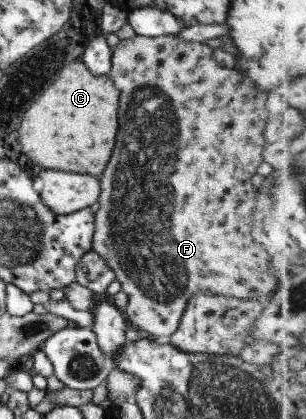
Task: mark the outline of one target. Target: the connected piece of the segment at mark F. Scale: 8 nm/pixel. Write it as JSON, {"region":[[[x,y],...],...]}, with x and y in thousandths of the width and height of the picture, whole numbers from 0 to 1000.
{"region":[[[441,84],[435,91],[389,95],[379,112],[363,117],[363,160],[350,181],[389,220],[386,301],[359,382],[320,420],[324,465],[301,504],[307,549],[297,597],[343,621],[376,654],[376,668],[392,675],[395,695],[415,706],[412,730],[399,740],[418,776],[467,788],[500,809],[556,804],[572,792],[608,740],[611,716],[634,699],[667,695],[709,709],[830,711],[889,699],[882,692],[899,687],[908,666],[879,632],[886,570],[856,554],[846,516],[856,463],[840,442],[850,413],[879,391],[892,365],[866,339],[859,310],[895,243],[869,220],[830,208],[788,172],[716,158],[690,136],[696,117],[670,107],[670,98],[595,95],[572,84]]]}

